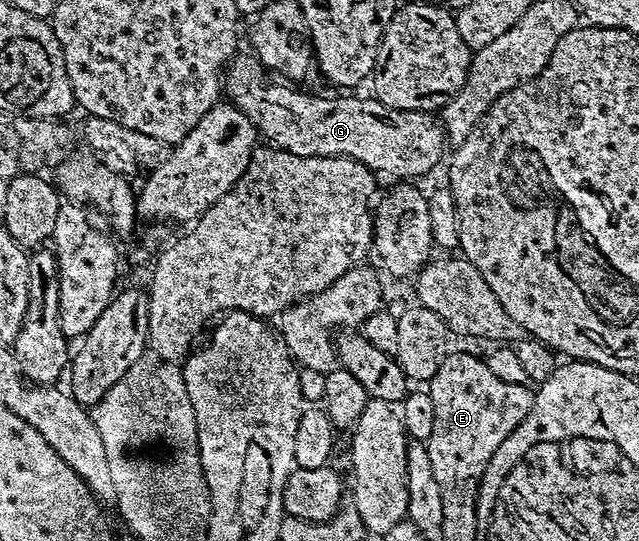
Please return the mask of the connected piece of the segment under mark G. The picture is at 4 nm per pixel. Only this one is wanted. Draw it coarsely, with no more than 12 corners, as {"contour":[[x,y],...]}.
{"contour":[[254,56],[225,98],[268,147],[419,180],[443,158],[436,115],[374,97],[310,98]]}

